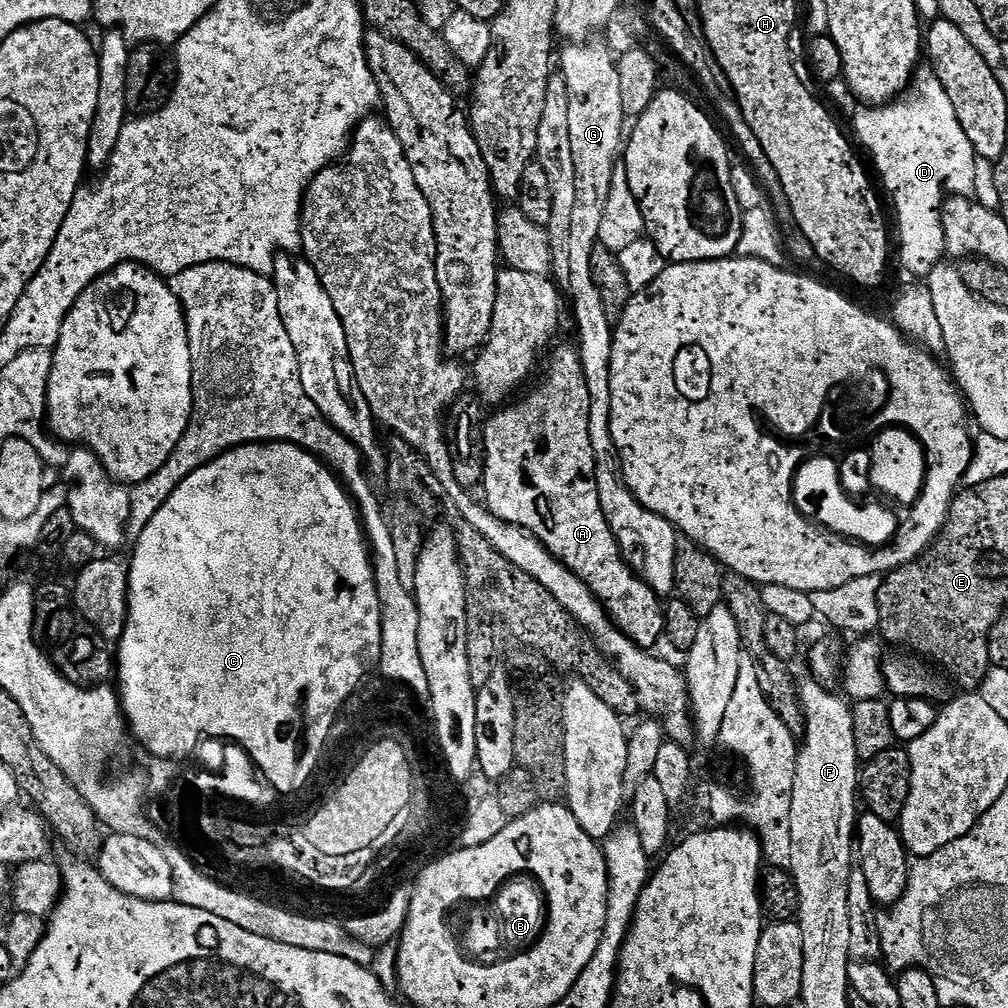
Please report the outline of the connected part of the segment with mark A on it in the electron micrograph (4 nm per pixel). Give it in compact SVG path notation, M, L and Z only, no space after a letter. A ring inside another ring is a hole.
M568 344L555 348L551 349L552 357L548 360L544 381L525 400L517 399L487 417L482 500L502 522L517 524L538 537L544 543L544 549L560 559L596 595L619 632L626 634L626 638L633 640L639 648L652 650L664 636L665 605L652 587L624 561L606 522L606 514L602 514L602 502L598 502L594 446L590 446L590 390L586 390L584 367L580 353L573 345L572 348Z

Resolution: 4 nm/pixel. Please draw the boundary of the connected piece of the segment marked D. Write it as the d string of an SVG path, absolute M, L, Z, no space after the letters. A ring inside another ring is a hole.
M940 94L936 96L908 96L905 100L901 98L893 99L891 102L885 102L879 106L861 107L861 112L856 116L856 136L864 143L866 151L872 155L872 160L876 163L876 168L880 171L880 176L884 179L884 184L888 187L888 192L892 195L892 200L896 203L896 224L900 227L900 260L904 263L904 268L908 272L913 272L913 277L924 278L932 271L933 267L945 259L946 256L946 220L942 215L941 208L945 203L946 195L949 197L957 196L971 197L975 193L975 166L978 161L974 146L970 142L970 138L966 138L966 130L962 130L962 122L958 122L958 118L954 114L954 106L948 100L947 96Z

